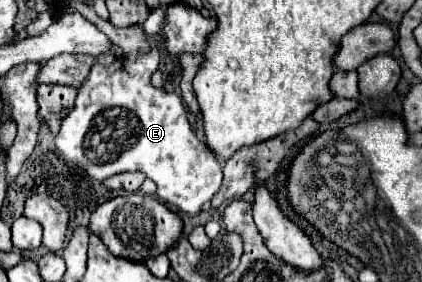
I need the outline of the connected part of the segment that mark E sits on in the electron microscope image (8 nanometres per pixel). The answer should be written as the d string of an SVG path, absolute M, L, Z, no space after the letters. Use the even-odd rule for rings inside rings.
M156 45L134 63L116 59L110 67L96 65L78 89L74 109L62 119L60 133L56 135L56 149L66 161L78 159L76 163L98 181L122 171L142 171L156 183L158 199L164 199L164 203L188 215L196 215L220 189L222 165L206 151L206 145L196 139L182 97L150 83L150 75L158 69L160 55L162 47ZM106 141L120 141L120 147L108 147Z

